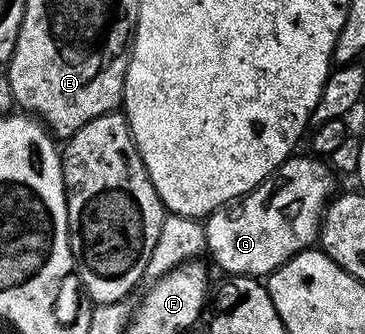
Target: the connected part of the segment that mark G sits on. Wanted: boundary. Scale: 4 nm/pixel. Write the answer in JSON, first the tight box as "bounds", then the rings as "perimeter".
{"bounds":[206,154,336,278],"perimeter":[[[311,154],[299,155],[292,155],[272,176],[262,180],[253,191],[242,197],[238,205],[239,213],[236,216],[234,207],[224,206],[206,217],[206,251],[211,252],[216,266],[224,268],[224,273],[232,276],[266,278],[285,262],[289,262],[289,258],[293,258],[305,248],[312,247],[318,241],[319,225],[323,223],[323,212],[336,191],[334,190],[335,180],[331,177],[330,170],[323,165],[326,163],[322,159]]]}

